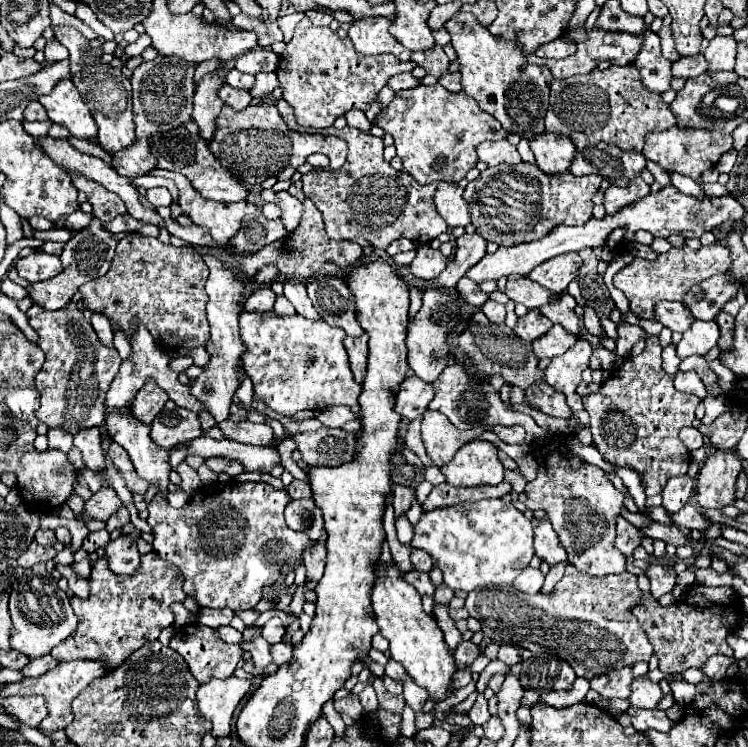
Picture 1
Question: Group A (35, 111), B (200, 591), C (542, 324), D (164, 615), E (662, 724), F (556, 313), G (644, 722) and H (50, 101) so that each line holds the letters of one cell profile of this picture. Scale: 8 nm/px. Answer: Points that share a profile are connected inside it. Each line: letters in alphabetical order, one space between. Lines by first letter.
A
B
C
D
E G
F
H

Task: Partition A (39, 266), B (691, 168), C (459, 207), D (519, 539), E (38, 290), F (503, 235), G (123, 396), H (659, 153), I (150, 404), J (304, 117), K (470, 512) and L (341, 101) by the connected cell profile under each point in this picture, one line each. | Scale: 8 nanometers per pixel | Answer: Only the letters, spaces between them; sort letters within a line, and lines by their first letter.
A
B H
C
D K
E
F
G
I
J L

